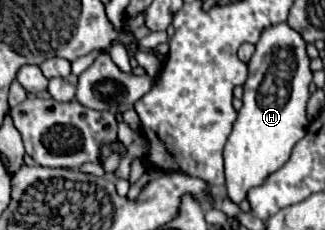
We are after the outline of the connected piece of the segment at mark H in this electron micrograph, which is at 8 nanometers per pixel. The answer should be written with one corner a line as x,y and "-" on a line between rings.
285,22
263,30
249,62
249,78
243,84
243,108
239,110
239,118
225,144
225,188
227,198
237,206
247,198
251,188
261,186
289,160
293,146
305,136
309,126
309,84
309,58
299,32

